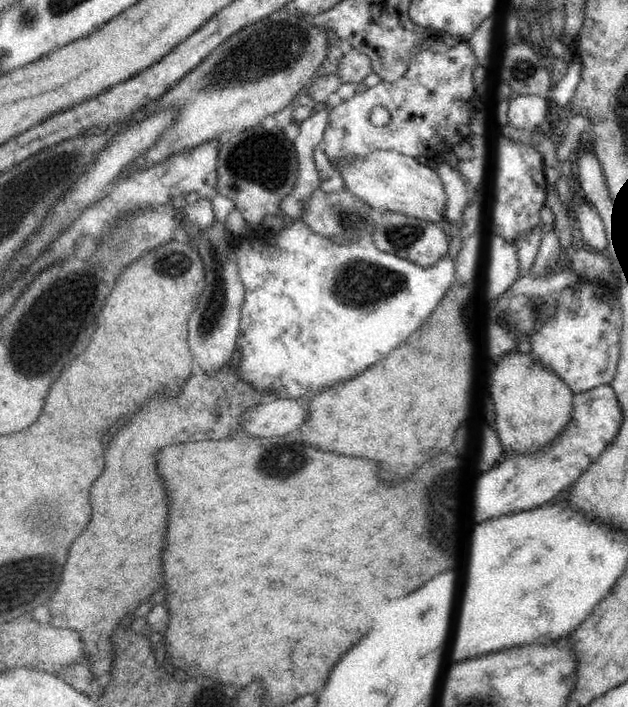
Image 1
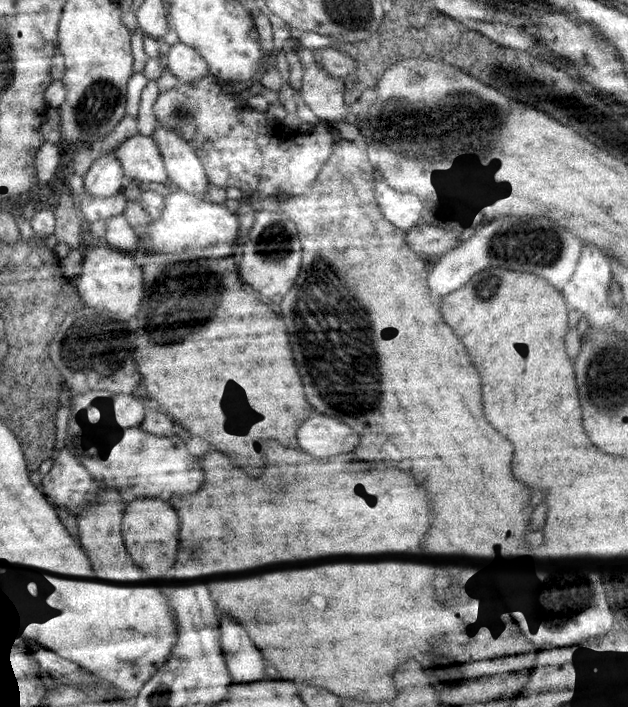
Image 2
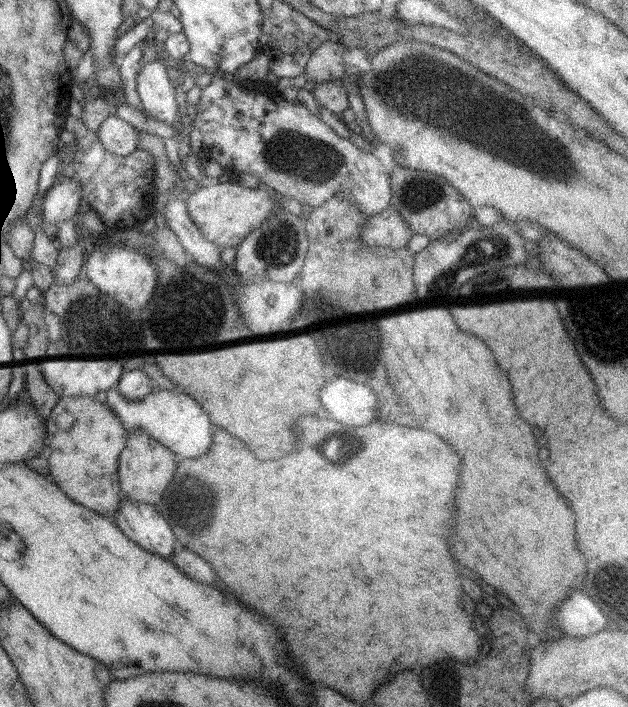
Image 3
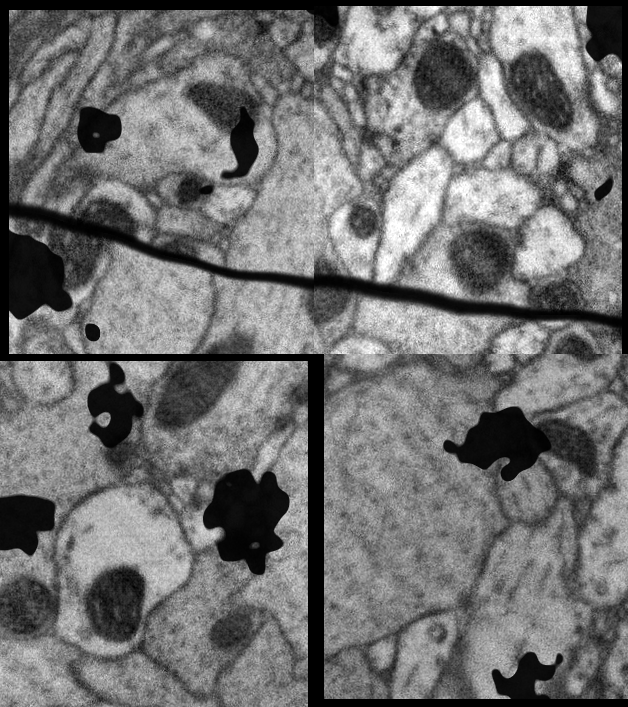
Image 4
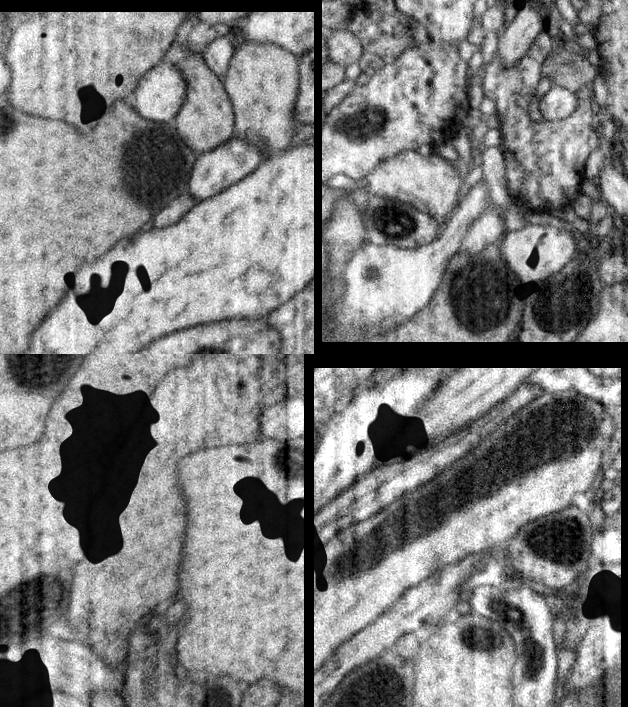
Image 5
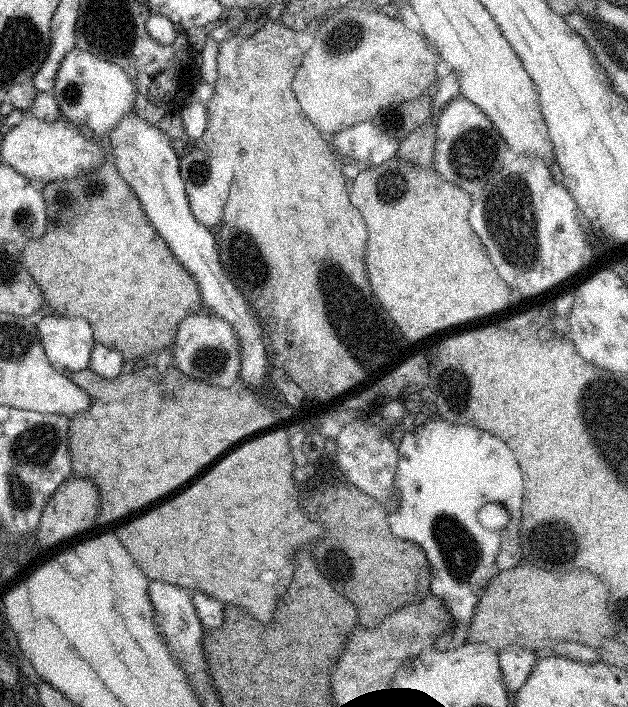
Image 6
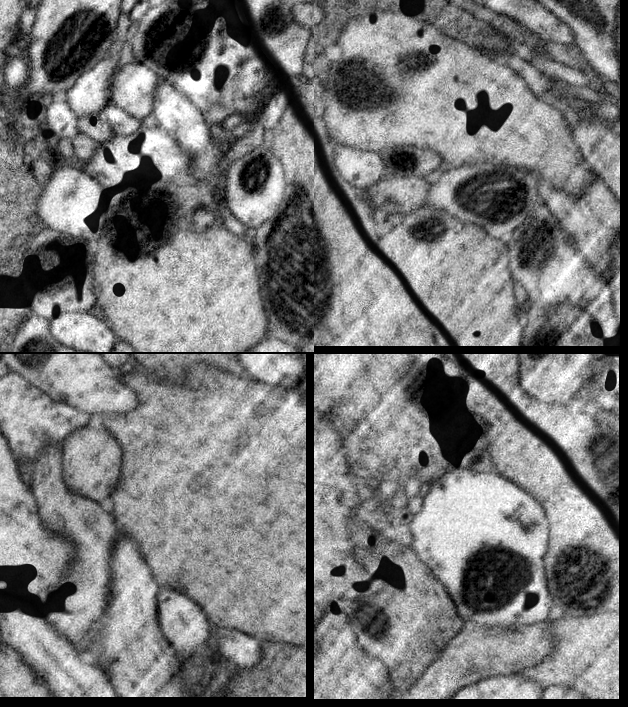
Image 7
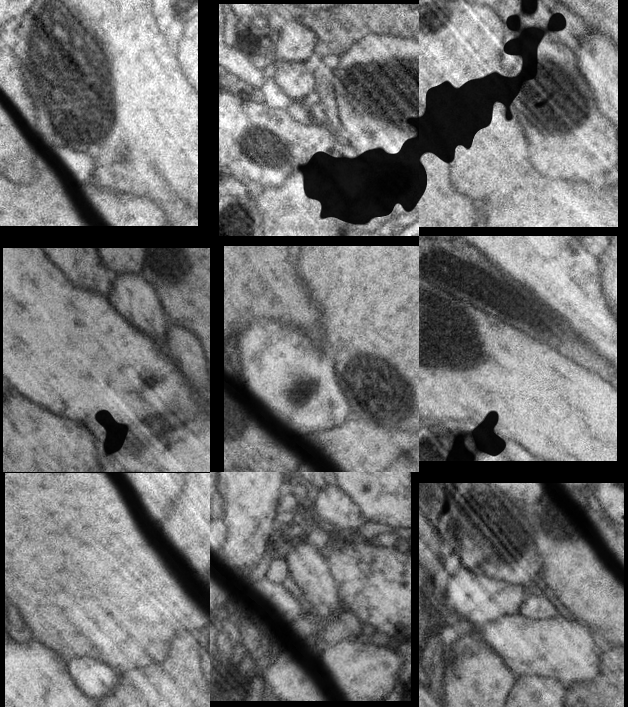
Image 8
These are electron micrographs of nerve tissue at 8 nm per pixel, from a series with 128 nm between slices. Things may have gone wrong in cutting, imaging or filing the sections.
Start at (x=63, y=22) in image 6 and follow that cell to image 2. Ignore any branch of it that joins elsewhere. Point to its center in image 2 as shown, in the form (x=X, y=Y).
(x=105, y=179)

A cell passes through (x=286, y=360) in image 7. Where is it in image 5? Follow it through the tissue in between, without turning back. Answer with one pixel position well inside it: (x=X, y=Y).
(x=291, y=419)

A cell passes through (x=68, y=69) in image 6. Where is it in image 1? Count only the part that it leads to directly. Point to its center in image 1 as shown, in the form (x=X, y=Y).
(x=527, y=112)

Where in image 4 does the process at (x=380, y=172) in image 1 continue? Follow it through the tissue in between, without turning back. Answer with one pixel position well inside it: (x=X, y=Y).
(x=500, y=198)

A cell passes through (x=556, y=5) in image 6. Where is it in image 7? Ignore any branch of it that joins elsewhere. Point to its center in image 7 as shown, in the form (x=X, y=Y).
(x=526, y=10)

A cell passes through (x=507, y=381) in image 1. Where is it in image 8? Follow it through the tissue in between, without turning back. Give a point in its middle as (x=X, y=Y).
(x=477, y=683)

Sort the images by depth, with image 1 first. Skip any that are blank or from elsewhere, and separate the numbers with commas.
1, 5, 3, 8, 2, 7, 4, 6

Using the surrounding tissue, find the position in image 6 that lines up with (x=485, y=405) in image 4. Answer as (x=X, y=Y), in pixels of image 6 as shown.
(x=113, y=409)

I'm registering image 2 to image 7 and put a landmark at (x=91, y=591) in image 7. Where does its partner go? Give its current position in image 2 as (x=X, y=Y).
(x=157, y=650)

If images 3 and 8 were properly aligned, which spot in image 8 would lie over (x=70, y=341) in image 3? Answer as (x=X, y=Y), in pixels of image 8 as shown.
(x=467, y=545)

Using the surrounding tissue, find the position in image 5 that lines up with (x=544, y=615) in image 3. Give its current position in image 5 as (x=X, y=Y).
(x=123, y=623)

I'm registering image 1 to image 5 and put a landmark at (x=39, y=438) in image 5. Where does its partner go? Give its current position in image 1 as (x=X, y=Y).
(x=46, y=420)

